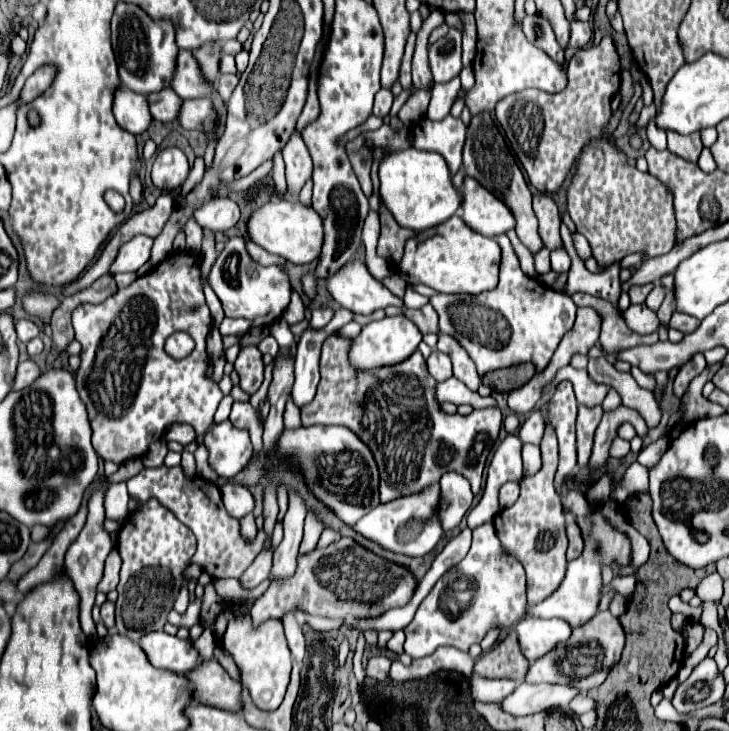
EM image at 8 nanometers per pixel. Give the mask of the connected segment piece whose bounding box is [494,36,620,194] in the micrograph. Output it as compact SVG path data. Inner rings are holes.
M610 36L600 44L582 48L568 66L568 86L558 94L542 90L522 90L502 98L494 116L524 166L530 184L544 193L557 192L571 174L572 164L582 146L602 136L602 128L610 120L610 100L620 88L620 58Z

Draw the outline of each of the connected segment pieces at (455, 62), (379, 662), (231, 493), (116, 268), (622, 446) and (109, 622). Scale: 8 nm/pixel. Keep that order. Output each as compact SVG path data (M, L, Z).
M450 28L450 32L430 46L430 68L434 82L448 82L460 74L462 62L462 32L458 28Z
M372 656L368 658L368 662L364 664L364 672L366 678L374 678L378 682L388 680L388 670L390 670L390 660L386 656Z
M226 484L220 488L220 492L222 492L222 500L230 516L240 520L254 510L254 496L248 488L238 486L238 484Z
M134 236L134 240L122 244L114 264L110 266L110 274L118 272L136 272L150 258L152 238L150 236Z
M616 438L614 444L612 444L612 458L624 458L626 454L630 452L630 442L622 440L622 438Z
M106 600L100 608L100 616L102 616L102 622L106 624L106 628L112 630L114 628L114 602Z

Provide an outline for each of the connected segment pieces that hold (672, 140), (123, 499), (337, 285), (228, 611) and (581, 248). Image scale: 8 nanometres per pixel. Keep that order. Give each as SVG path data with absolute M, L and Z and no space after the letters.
M668 132L668 150L684 160L698 162L698 156L702 152L702 142L700 134L694 132L690 136L680 136L676 132Z
M114 484L114 488L110 488L106 492L106 518L114 520L118 524L124 524L130 518L130 510L128 510L128 492L126 492L126 484Z
M350 260L334 276L326 278L326 288L332 298L356 314L372 314L378 308L404 306L382 282L372 278L366 264Z
M226 606L210 630L240 666L242 684L250 690L252 702L260 710L276 710L282 704L282 698L290 684L290 672L292 672L292 658L284 638L282 624L278 620L268 620L258 628L252 628L250 616L234 616L232 608Z
M572 232L572 242L574 242L574 248L576 248L576 252L578 252L578 256L580 256L582 260L586 260L586 258L592 256L590 244L588 244L588 240L586 240L580 232Z

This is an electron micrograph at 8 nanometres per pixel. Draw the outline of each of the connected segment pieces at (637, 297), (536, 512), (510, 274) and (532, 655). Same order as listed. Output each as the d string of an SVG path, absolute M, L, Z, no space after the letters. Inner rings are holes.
M646 284L646 286L640 286L640 288L632 288L628 294L630 294L630 302L632 304L642 304L646 300L646 296L650 294L650 290L654 288L654 284Z
M546 420L546 432L540 444L540 452L542 452L542 468L534 476L524 476L520 480L520 498L516 500L516 504L500 510L500 514L494 518L494 526L500 542L508 552L514 552L514 556L524 564L528 604L538 604L544 598L548 598L562 582L562 576L566 572L566 556L568 560L578 558L584 548L584 538L578 524L570 520L566 528L564 508L562 508L560 496L554 490L554 474L558 466L558 440L548 420ZM526 488L532 488L532 492L526 492ZM566 530L568 530L570 546L568 546Z
M506 234L496 236L496 242L500 244L500 250L502 250L498 286L494 290L480 292L478 296L474 296L474 294L436 294L436 296L432 296L430 304L438 312L438 332L454 336L462 344L462 348L468 352L468 356L476 362L480 374L486 374L488 370L496 370L496 368L516 366L522 362L532 362L536 366L536 370L542 372L542 370L546 370L546 364L550 364L550 356L558 348L562 336L574 324L576 304L572 302L570 296L564 296L560 292L548 288L540 280L526 276L520 270L518 256Z
M522 618L516 624L518 644L528 662L534 662L536 658L544 656L558 642L566 642L570 638L570 632L572 632L570 624L558 618L552 618L552 620Z

